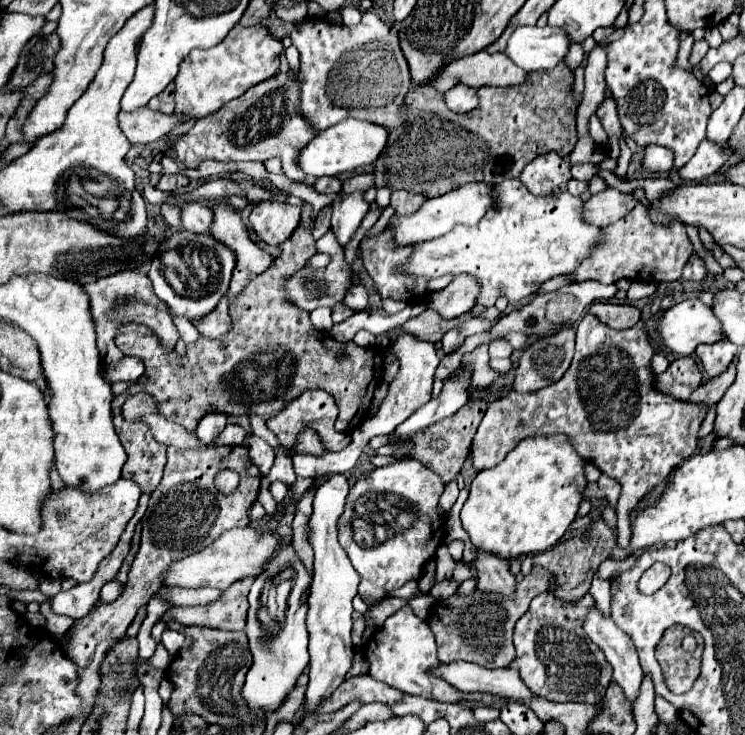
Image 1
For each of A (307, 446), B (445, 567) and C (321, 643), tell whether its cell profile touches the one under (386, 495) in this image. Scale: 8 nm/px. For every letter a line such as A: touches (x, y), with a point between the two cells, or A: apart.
A: apart
B: touches (437, 550)
C: touches (341, 545)

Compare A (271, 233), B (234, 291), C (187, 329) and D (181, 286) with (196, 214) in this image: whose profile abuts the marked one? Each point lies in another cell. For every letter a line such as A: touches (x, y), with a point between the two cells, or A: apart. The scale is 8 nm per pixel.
A: apart
B: touches (213, 218)
C: apart
D: touches (195, 233)

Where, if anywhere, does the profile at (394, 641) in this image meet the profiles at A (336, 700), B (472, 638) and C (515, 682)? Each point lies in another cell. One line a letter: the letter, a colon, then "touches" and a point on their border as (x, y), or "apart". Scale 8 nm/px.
A: touches (387, 683)
B: touches (435, 640)
C: touches (461, 690)

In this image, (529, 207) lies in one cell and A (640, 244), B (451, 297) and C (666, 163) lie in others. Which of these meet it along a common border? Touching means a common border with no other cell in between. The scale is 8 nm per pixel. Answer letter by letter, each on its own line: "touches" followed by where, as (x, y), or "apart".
A: touches (591, 252)
B: touches (477, 281)
C: apart

